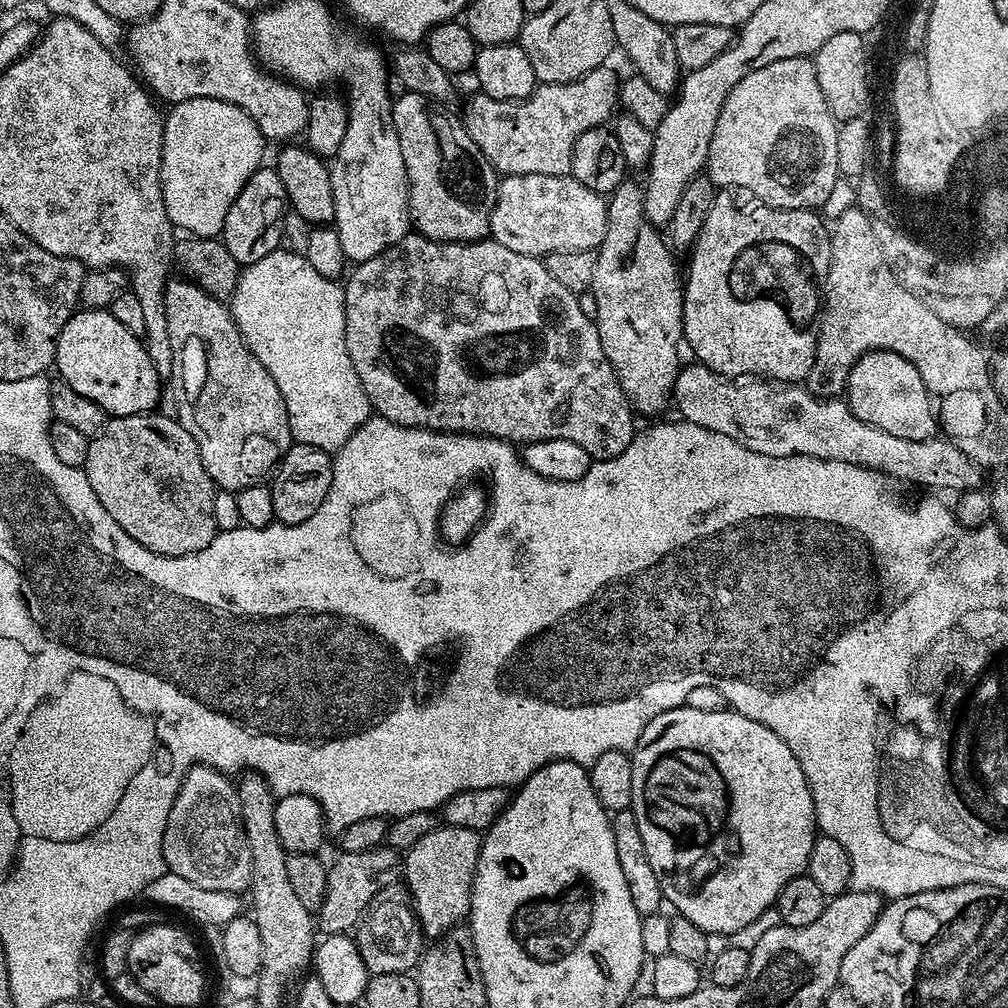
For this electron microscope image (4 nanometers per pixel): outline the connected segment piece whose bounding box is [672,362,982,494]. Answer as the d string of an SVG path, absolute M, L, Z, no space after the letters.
M685 363L681 367L672 387L672 400L674 408L676 404L677 410L680 411L679 419L694 426L702 426L706 430L714 430L718 434L726 434L726 438L734 438L734 442L758 454L809 456L819 460L856 464L860 468L870 468L881 473L893 481L896 479L905 480L908 484L921 484L922 487L928 488L924 490L953 488L953 493L959 494L969 488L981 487L982 469L973 460L966 458L966 454L962 454L962 450L958 450L958 446L947 438L894 438L894 434L862 422L862 418L853 414L843 399L812 396L807 388L787 380L744 378L737 382L735 379L725 378L710 371L705 364L691 363Z

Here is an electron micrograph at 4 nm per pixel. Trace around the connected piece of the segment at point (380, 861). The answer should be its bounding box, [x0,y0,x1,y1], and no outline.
[318,846,402,934]

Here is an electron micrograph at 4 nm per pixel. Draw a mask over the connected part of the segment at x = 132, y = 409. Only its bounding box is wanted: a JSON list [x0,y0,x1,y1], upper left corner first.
[54,310,162,417]

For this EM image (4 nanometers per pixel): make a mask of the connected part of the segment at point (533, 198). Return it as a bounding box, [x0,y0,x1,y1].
[490,174,608,258]

